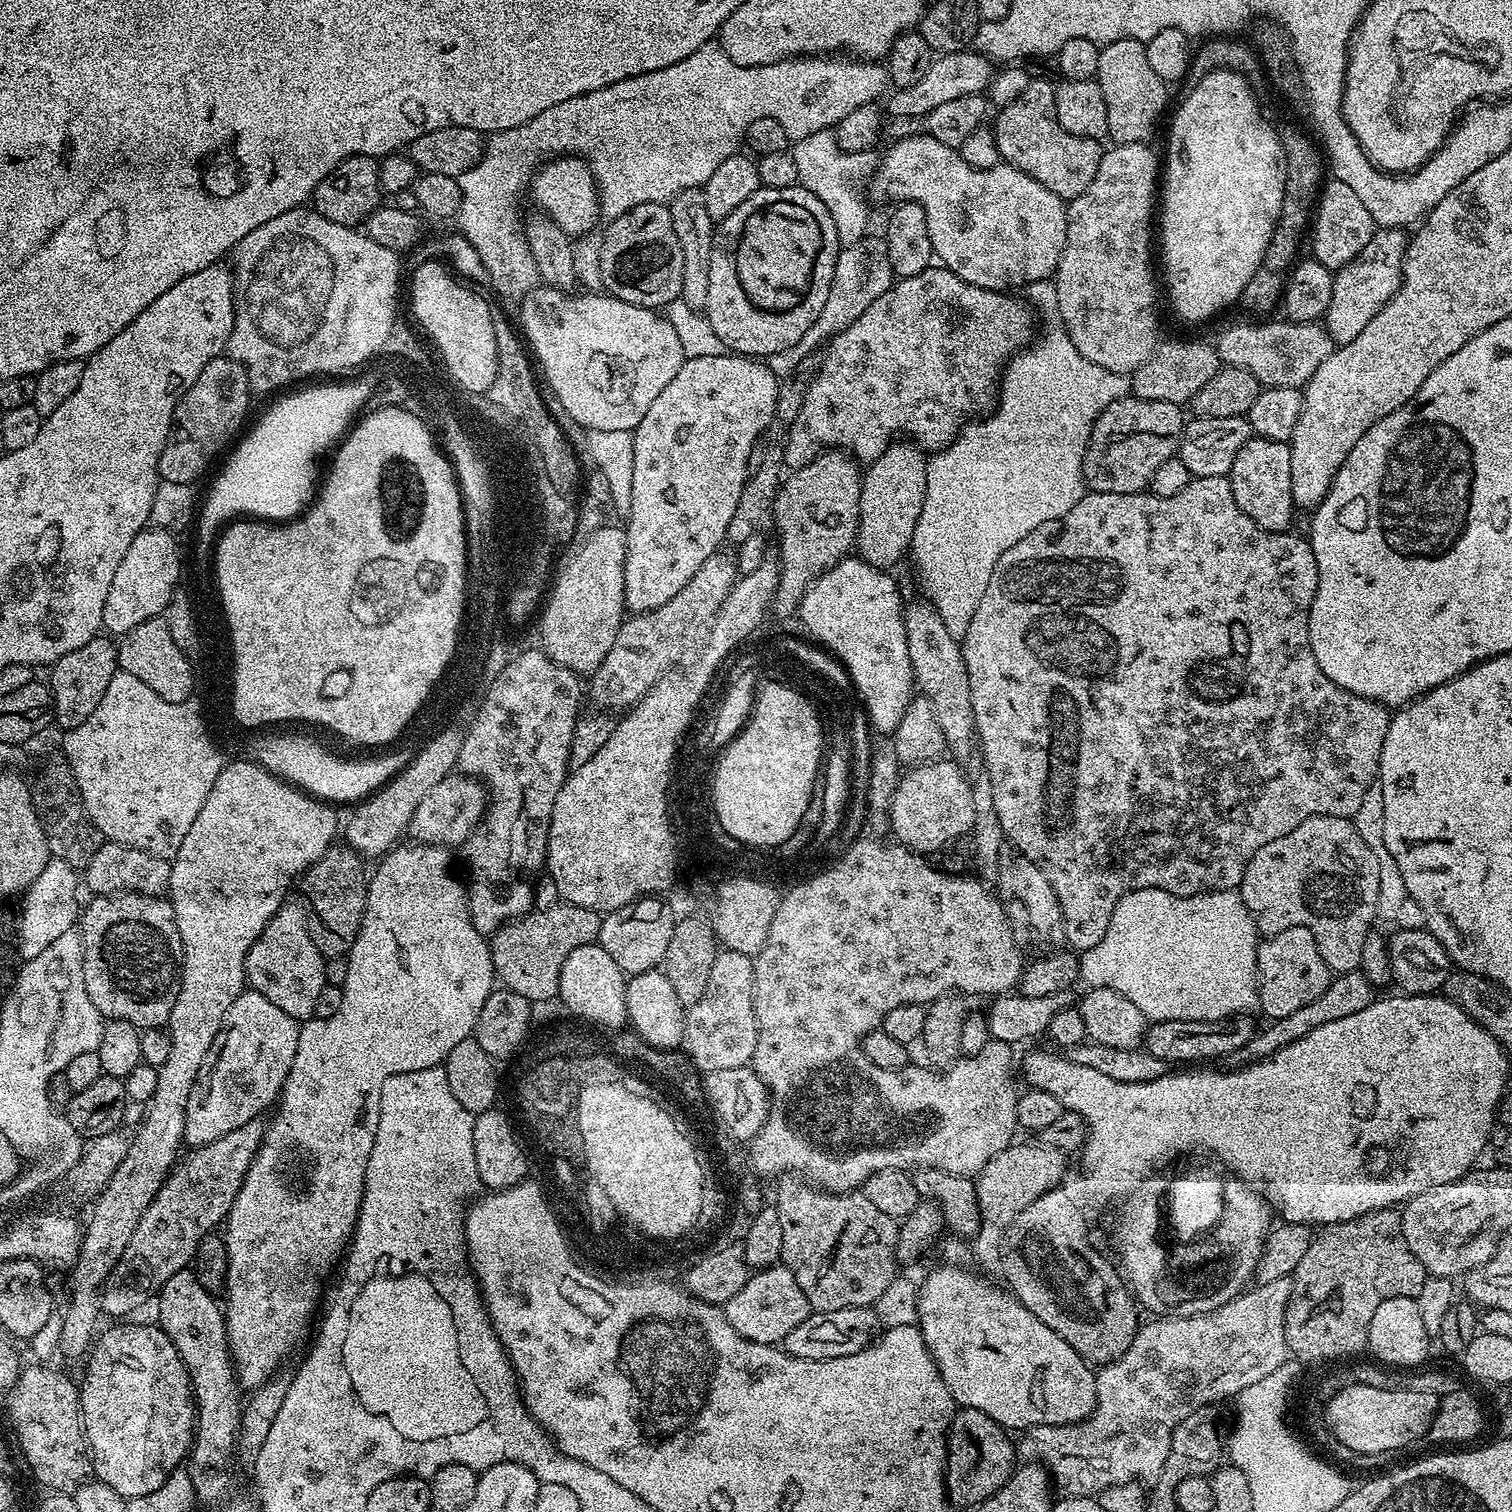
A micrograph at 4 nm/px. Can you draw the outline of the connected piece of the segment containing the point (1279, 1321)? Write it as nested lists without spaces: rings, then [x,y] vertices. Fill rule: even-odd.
[[[1283,1276],[1274,1278],[1274,1282],[1265,1284],[1257,1283],[1240,1293],[1230,1302],[1218,1306],[1218,1310],[1210,1310],[1206,1314],[1197,1316],[1169,1316],[1167,1318],[1149,1319],[1149,1324],[1141,1323],[1136,1329],[1134,1342],[1122,1354],[1118,1360],[1110,1364],[1103,1365],[1096,1372],[1096,1405],[1091,1414],[1079,1424],[1059,1424],[1058,1426],[1038,1426],[1029,1428],[1023,1433],[1024,1436],[1018,1440],[1018,1456],[1024,1462],[1039,1462],[1048,1469],[1050,1479],[1057,1489],[1060,1488],[1071,1498],[1096,1498],[1101,1492],[1105,1492],[1110,1486],[1115,1484],[1130,1484],[1133,1482],[1153,1482],[1160,1476],[1162,1466],[1166,1463],[1166,1458],[1170,1457],[1171,1438],[1175,1428],[1184,1418],[1189,1418],[1199,1408],[1206,1408],[1215,1405],[1215,1400],[1235,1398],[1246,1386],[1254,1386],[1254,1382],[1266,1378],[1266,1374],[1274,1374],[1289,1359],[1288,1343],[1286,1342],[1286,1308],[1288,1299],[1292,1293],[1292,1277]]]

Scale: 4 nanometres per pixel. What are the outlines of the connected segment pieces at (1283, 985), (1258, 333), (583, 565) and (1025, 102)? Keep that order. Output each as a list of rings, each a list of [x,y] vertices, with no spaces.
[[[1290,926],[1290,930],[1282,930],[1259,941],[1256,975],[1260,993],[1259,1011],[1265,1012],[1269,1021],[1274,1021],[1286,1018],[1294,1014],[1294,1010],[1314,1002],[1314,998],[1326,990],[1334,974],[1326,962],[1322,962],[1322,954],[1318,954],[1318,942],[1314,942],[1314,934],[1310,934],[1306,926]]]
[[[1287,318],[1272,320],[1269,324],[1232,324],[1220,336],[1220,341],[1215,341],[1214,347],[1225,365],[1234,368],[1244,368],[1254,378],[1258,378],[1261,386],[1269,388],[1299,388],[1312,379],[1314,370],[1330,358],[1334,351],[1334,345],[1330,334],[1319,323],[1315,324],[1294,324]]]
[[[605,526],[594,530],[594,534],[590,534],[590,538],[586,538],[586,542],[575,549],[577,552],[569,558],[568,565],[560,573],[558,571],[555,573],[550,584],[550,591],[543,601],[542,611],[538,616],[538,621],[540,620],[539,647],[554,663],[566,666],[577,674],[591,674],[598,670],[598,666],[602,666],[602,658],[610,654],[614,646],[614,638],[618,638],[618,630],[626,619],[624,567],[628,549],[627,537],[628,533],[623,527]]]
[[[1029,79],[1026,90],[1018,94],[1014,102],[995,113],[994,131],[1003,163],[1030,174],[1042,182],[1046,190],[1071,202],[1078,198],[1078,194],[1082,194],[1082,190],[1086,190],[1086,186],[1090,186],[1090,182],[1094,182],[1094,174],[1098,174],[1102,144],[1101,141],[1082,138],[1062,130],[1054,110],[1054,93],[1056,84],[1053,81]]]

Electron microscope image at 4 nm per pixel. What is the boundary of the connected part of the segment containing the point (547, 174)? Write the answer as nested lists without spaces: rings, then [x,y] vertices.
[[[561,156],[540,165],[532,178],[530,193],[536,199],[541,213],[553,220],[570,238],[591,233],[600,216],[596,194],[596,179],[587,164],[578,156]]]

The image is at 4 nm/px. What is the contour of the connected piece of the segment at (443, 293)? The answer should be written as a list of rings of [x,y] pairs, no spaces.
[[[425,259],[417,263],[418,266],[412,272],[412,312],[416,315],[419,327],[431,336],[436,336],[440,343],[440,352],[446,354],[448,364],[456,372],[458,378],[466,386],[474,390],[482,389],[490,382],[490,374],[494,374],[496,368],[496,349],[494,334],[492,333],[492,319],[490,318],[490,303],[479,296],[475,287],[461,282],[439,259]]]

